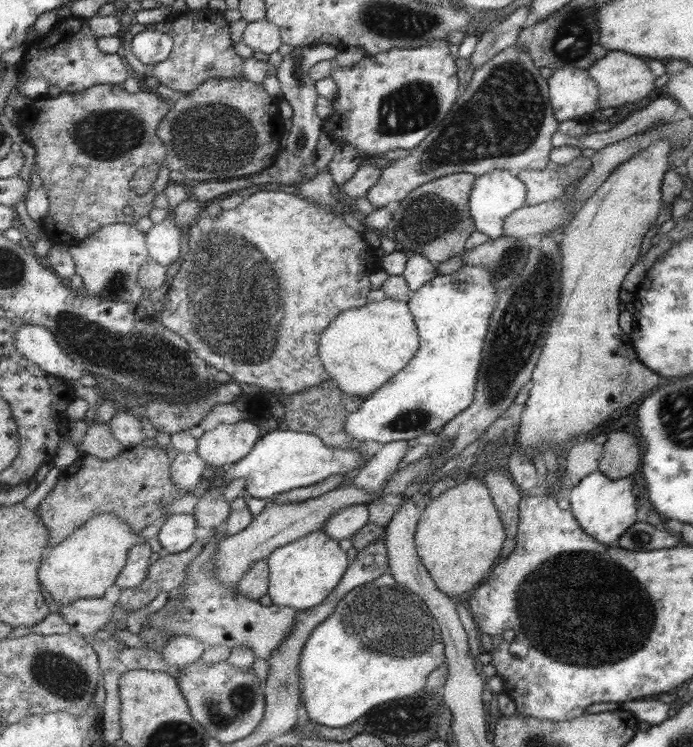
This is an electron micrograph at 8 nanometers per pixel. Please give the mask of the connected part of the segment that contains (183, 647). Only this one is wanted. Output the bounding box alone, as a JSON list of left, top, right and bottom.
[161,635,208,669]

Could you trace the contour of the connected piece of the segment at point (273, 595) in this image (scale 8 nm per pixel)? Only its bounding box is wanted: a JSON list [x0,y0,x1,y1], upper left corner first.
[267,530,348,612]

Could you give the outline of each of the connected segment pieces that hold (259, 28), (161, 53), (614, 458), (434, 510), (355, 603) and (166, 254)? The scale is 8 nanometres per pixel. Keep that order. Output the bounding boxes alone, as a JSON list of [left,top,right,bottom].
[[242,18,284,55],[131,27,173,65],[599,430,640,480],[416,479,506,599],[300,574,445,728],[147,215,186,266]]

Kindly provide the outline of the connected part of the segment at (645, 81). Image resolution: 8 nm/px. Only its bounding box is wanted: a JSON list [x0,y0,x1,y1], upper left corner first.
[587,50,654,109]

